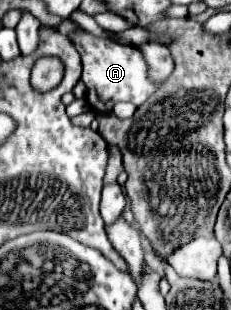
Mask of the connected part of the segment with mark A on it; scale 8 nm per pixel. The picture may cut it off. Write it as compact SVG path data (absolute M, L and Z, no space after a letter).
M84 30L77 31L77 35L71 35L71 41L77 47L81 61L83 61L81 81L87 87L87 101L99 113L109 113L117 101L129 101L135 107L139 107L163 83L163 81L149 79L149 65L137 47L121 45L121 43L115 43L107 37L105 39L95 37Z

